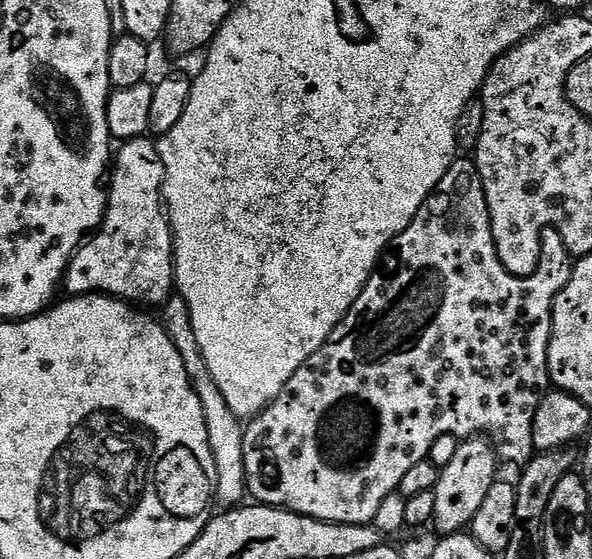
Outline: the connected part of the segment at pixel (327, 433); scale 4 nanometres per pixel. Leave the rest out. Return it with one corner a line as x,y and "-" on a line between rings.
455,158
454,164
444,173
440,185
424,201
420,213
394,238
386,248
377,268
368,277
360,297
348,309
348,313
336,325
332,337
284,385
284,389
270,402
260,414
245,424
244,437
244,469
246,470
246,489
251,500
264,507
281,507
283,511
295,511
298,515
307,515
329,523
368,523
373,524
376,509
380,509
380,501
384,497
398,491
400,481
412,465
420,465
420,461
430,458
432,445
445,435
474,437
485,433
492,440
496,454
503,464
518,463
525,465
534,458
534,434
532,425
536,417
536,409
540,401
551,390
550,370
548,369
548,349
550,334
554,320
554,299
568,285
572,270
572,256
560,233
556,229
545,227
540,240
540,254
534,272
525,277
514,275
500,261
498,247
492,237
492,225
488,205
484,197
482,182
478,176
478,166
473,158

